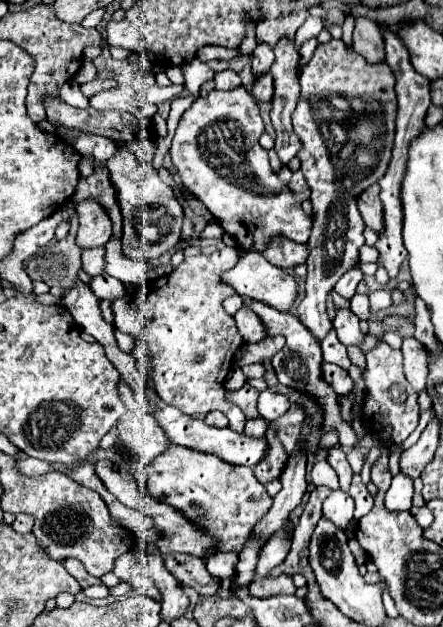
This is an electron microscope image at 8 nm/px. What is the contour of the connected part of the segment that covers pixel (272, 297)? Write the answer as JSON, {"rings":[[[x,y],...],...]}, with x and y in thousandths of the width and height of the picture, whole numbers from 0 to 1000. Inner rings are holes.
{"rings":[[[564,400],[555,404],[519,432],[501,435],[501,451],[528,458],[528,464],[551,474],[551,477],[573,477],[573,480],[591,480],[628,496],[655,496],[655,490],[668,480],[668,445],[650,435],[641,435],[641,429],[614,423],[609,416],[596,413],[591,404],[582,400]]]}

